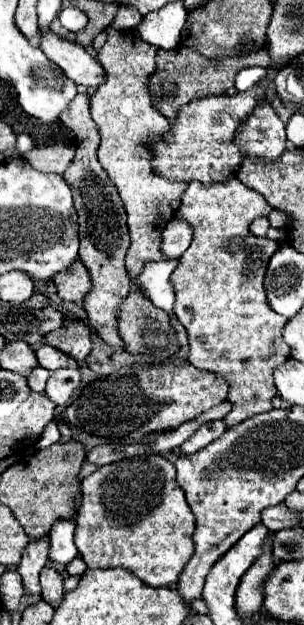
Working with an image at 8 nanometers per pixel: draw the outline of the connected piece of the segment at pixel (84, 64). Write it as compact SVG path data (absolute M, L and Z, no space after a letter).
M46 31L40 37L40 49L76 85L96 89L106 79L102 65L82 45L78 45L74 41L66 41L66 39L58 37L56 33Z

